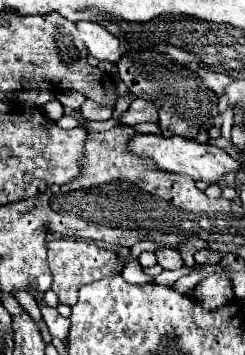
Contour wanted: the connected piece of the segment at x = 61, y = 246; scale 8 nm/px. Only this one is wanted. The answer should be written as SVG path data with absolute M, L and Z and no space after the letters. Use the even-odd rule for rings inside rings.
M52 239L46 245L48 249L48 265L50 271L54 275L52 281L52 291L58 295L60 303L64 305L76 305L76 295L78 295L78 287L92 283L92 281L100 281L104 277L112 277L112 275L120 275L122 273L122 261L118 259L116 253L98 247L96 243L88 243L88 241L76 241L76 239Z

